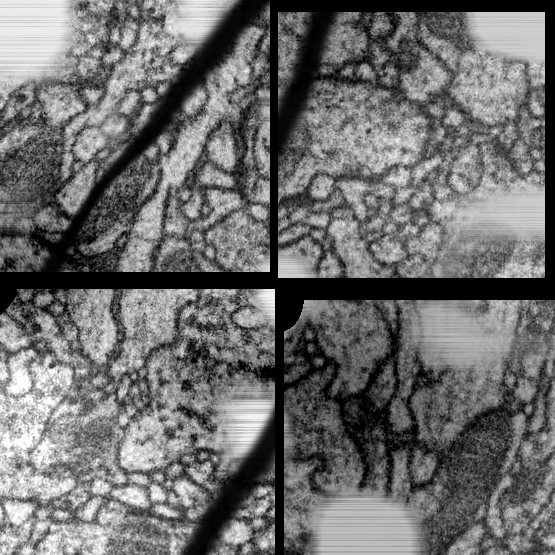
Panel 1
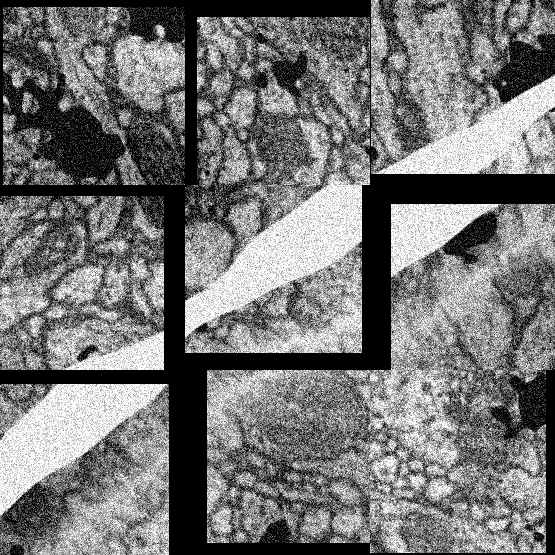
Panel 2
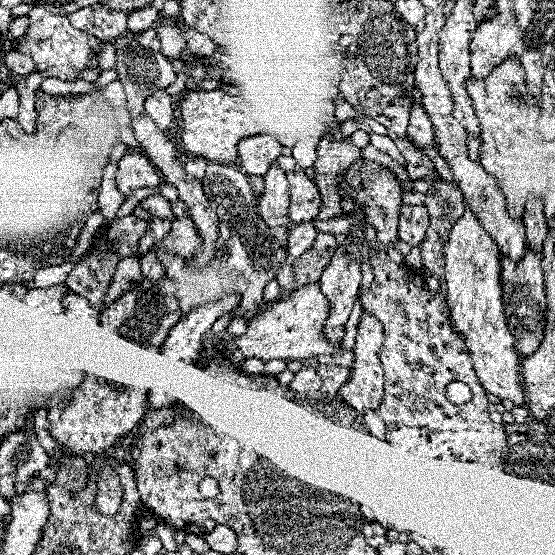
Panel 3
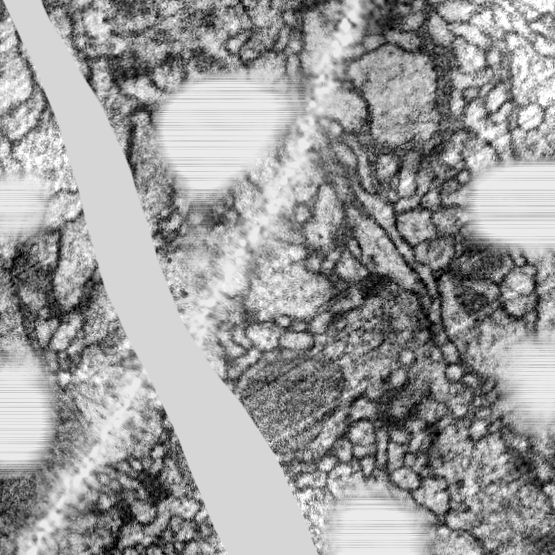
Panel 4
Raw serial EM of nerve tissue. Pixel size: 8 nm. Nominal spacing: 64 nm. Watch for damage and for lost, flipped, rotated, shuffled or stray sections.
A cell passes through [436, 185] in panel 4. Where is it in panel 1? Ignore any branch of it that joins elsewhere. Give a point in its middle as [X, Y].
[221, 203]

